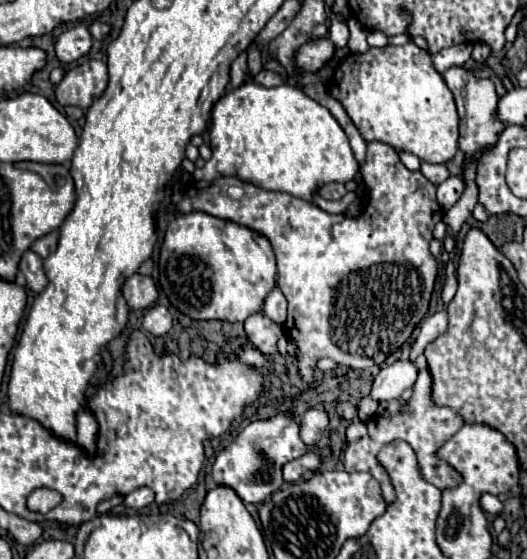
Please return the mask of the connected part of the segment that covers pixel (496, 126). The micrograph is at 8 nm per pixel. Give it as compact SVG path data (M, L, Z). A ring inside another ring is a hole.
M450 67L450 69L446 69L446 71L442 73L442 77L444 77L448 89L454 93L456 107L458 107L458 117L460 117L459 148L462 149L462 153L464 153L464 163L462 163L462 171L464 171L464 173L462 173L462 177L464 177L464 181L466 181L464 195L460 197L461 199L457 201L454 207L450 207L450 209L444 213L444 223L451 228L455 240L455 247L450 252L449 261L446 266L446 277L441 294L446 310L458 286L455 276L456 266L453 263L457 252L457 236L460 232L460 227L465 223L478 202L478 187L475 180L478 159L474 159L474 155L492 149L492 147L498 143L498 137L500 137L500 133L506 129L506 125L504 125L502 121L498 121L498 117L496 117L498 93L496 93L496 87L494 87L492 79L476 77L476 75L474 75L470 69L466 69L466 67ZM472 195L474 195L474 199L472 199Z

